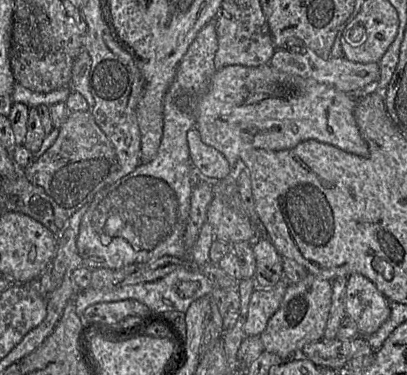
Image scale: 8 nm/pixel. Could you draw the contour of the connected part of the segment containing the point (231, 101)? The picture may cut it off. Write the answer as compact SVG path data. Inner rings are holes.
M269 63L257 67L230 65L216 70L207 90L195 99L195 128L202 141L222 153L236 171L243 168L242 153L248 150L286 150L310 139L366 157L369 154L368 145L361 136L354 117L355 95L314 79L277 71Z

